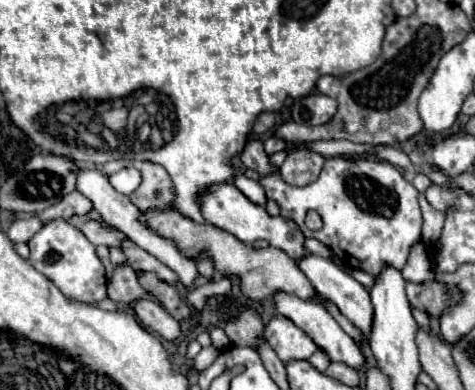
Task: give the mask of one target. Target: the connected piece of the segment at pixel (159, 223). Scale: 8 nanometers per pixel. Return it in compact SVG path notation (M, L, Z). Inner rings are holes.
M171 207L147 209L141 213L139 221L143 225L147 225L155 235L173 241L177 245L177 249L189 259L199 259L201 253L207 253L213 259L213 265L221 275L239 277L241 291L251 301L271 303L273 297L283 291L289 295L297 295L299 299L305 299L305 301L323 303L323 299L317 297L317 289L311 285L311 281L305 277L305 273L281 249L275 249L275 247L255 249L255 247L239 241L235 235L231 235L231 233L227 233L227 231L223 231L211 223L197 223L197 221L181 215L179 211L175 211Z

